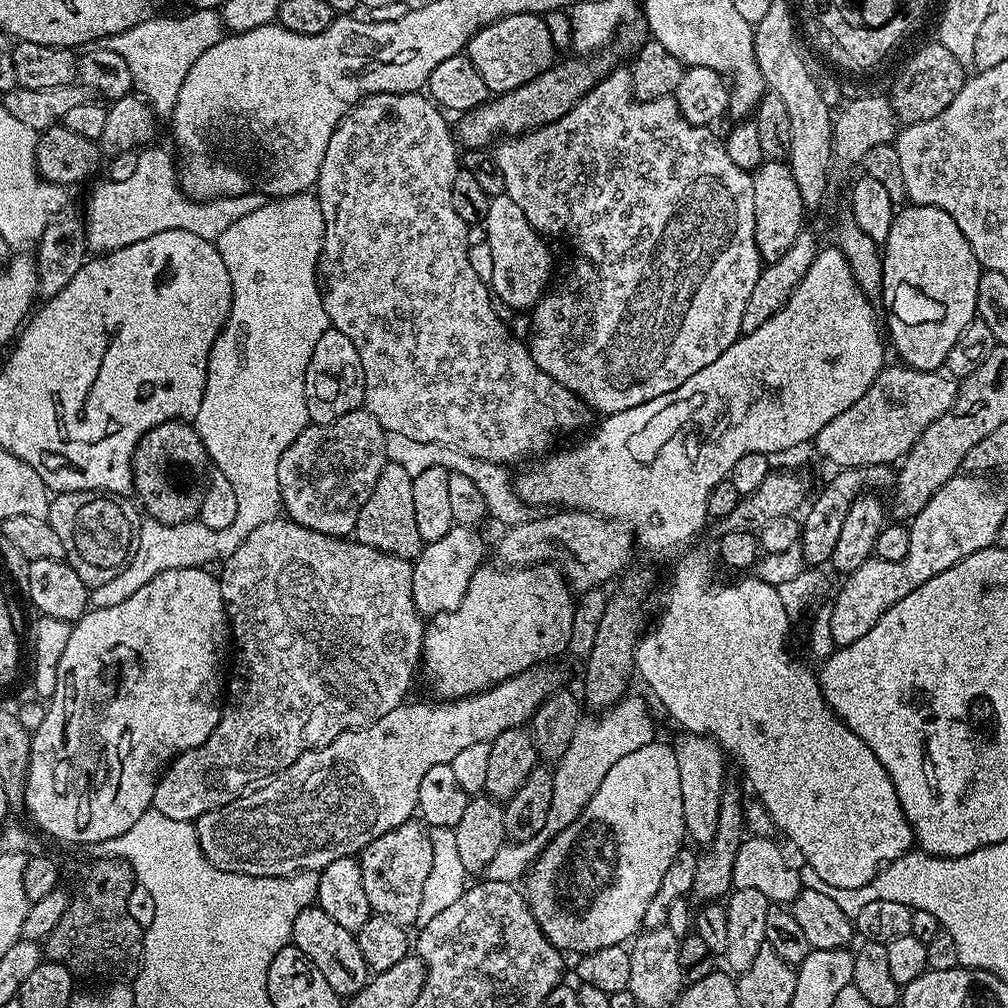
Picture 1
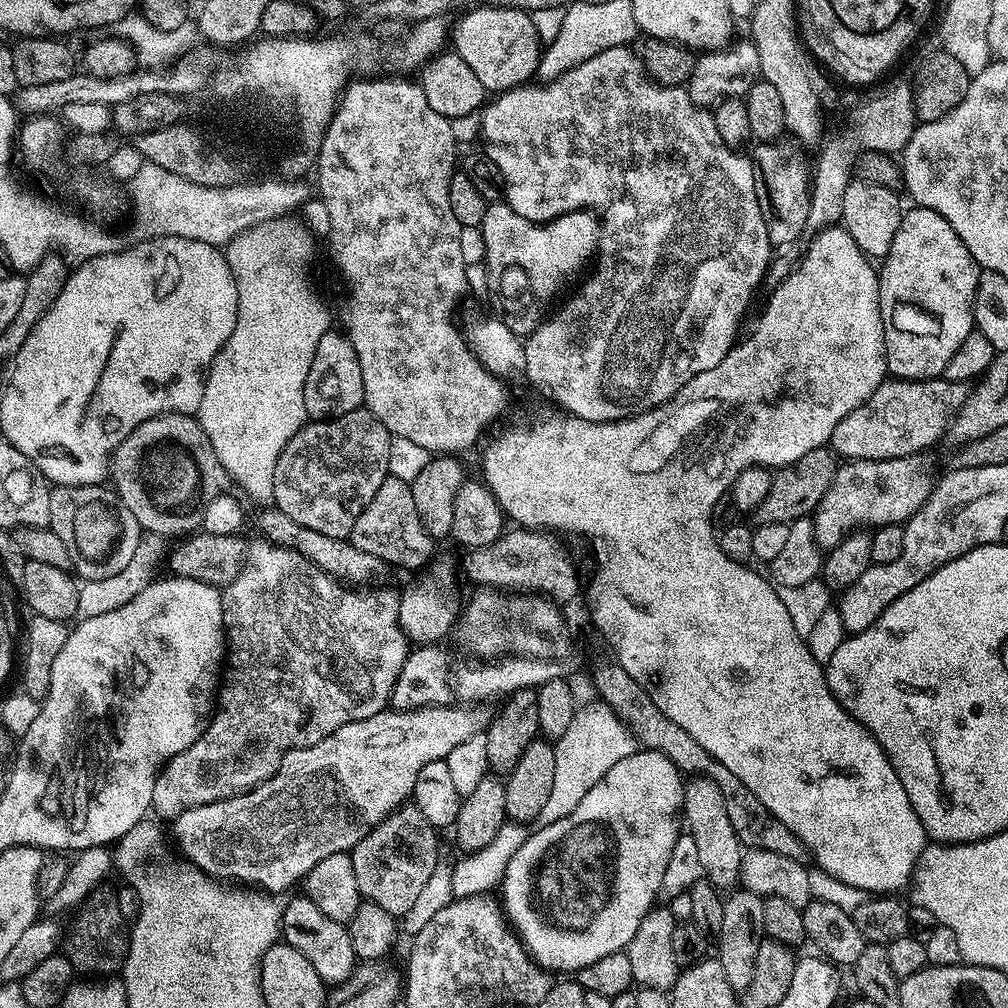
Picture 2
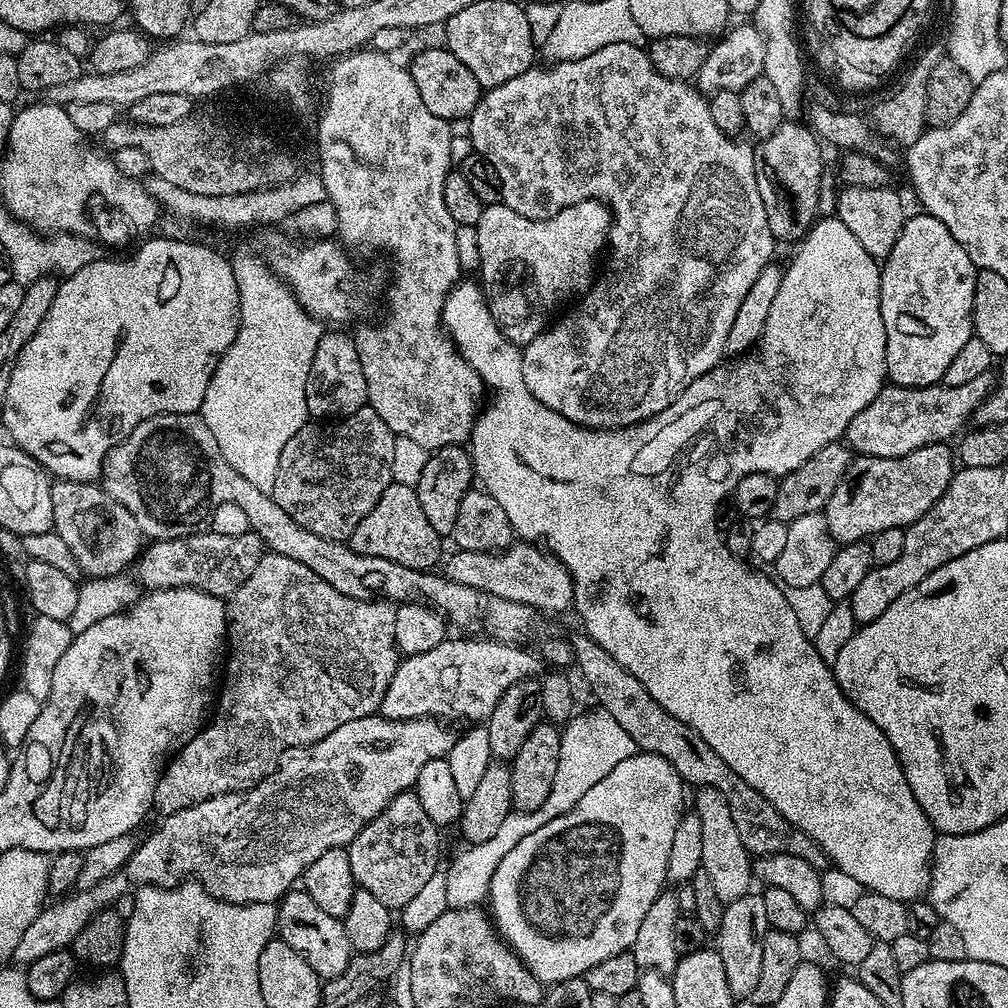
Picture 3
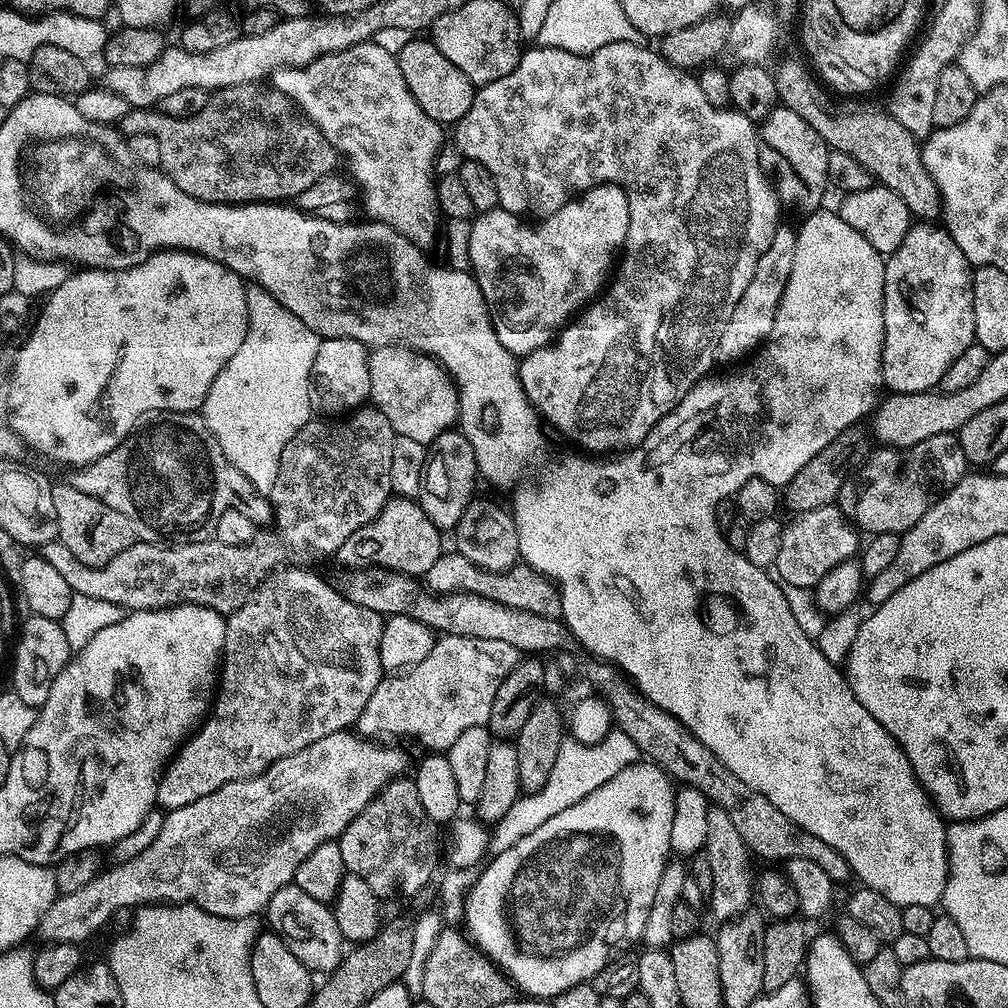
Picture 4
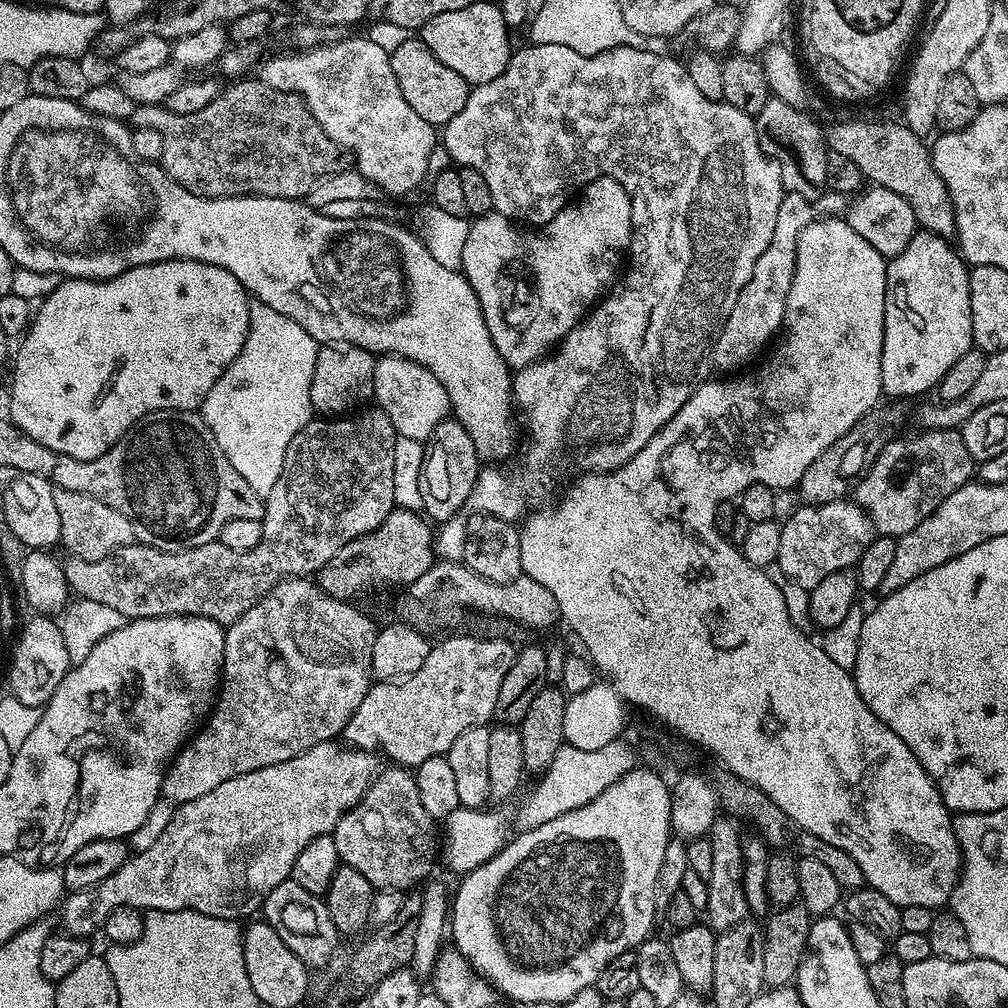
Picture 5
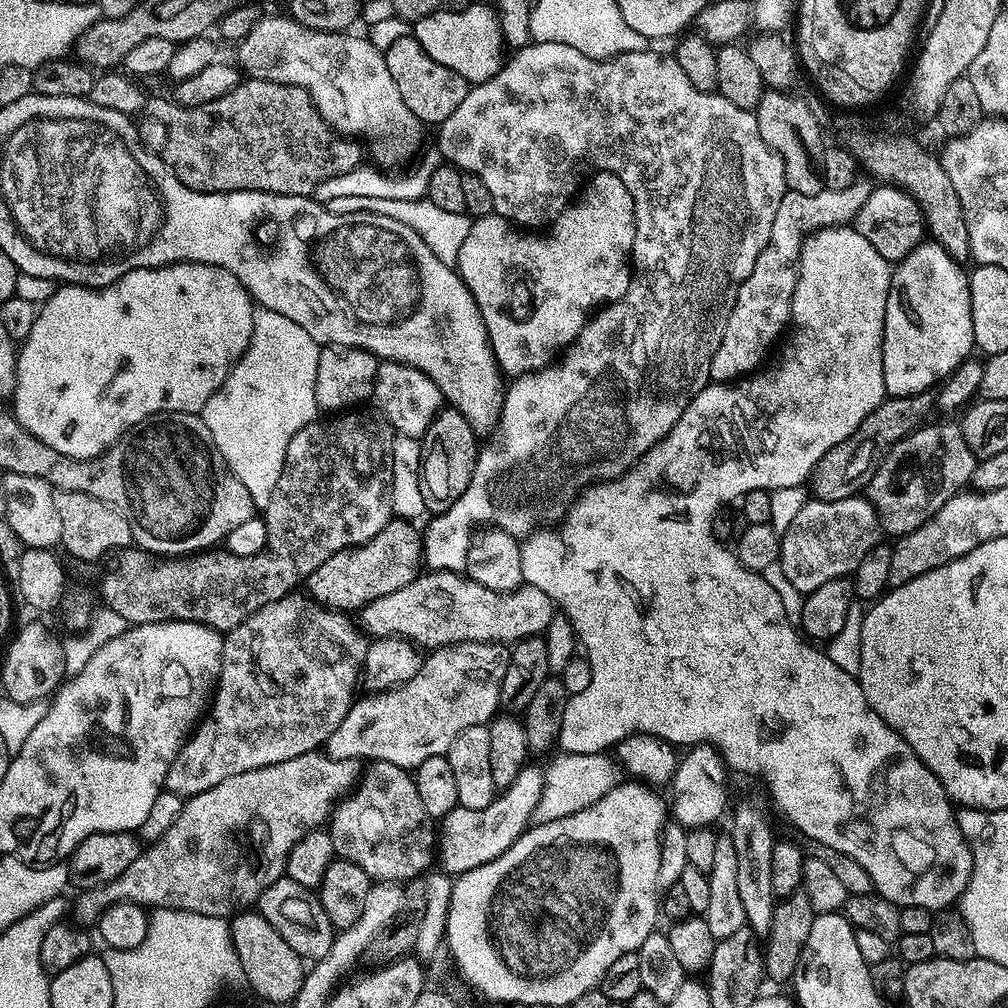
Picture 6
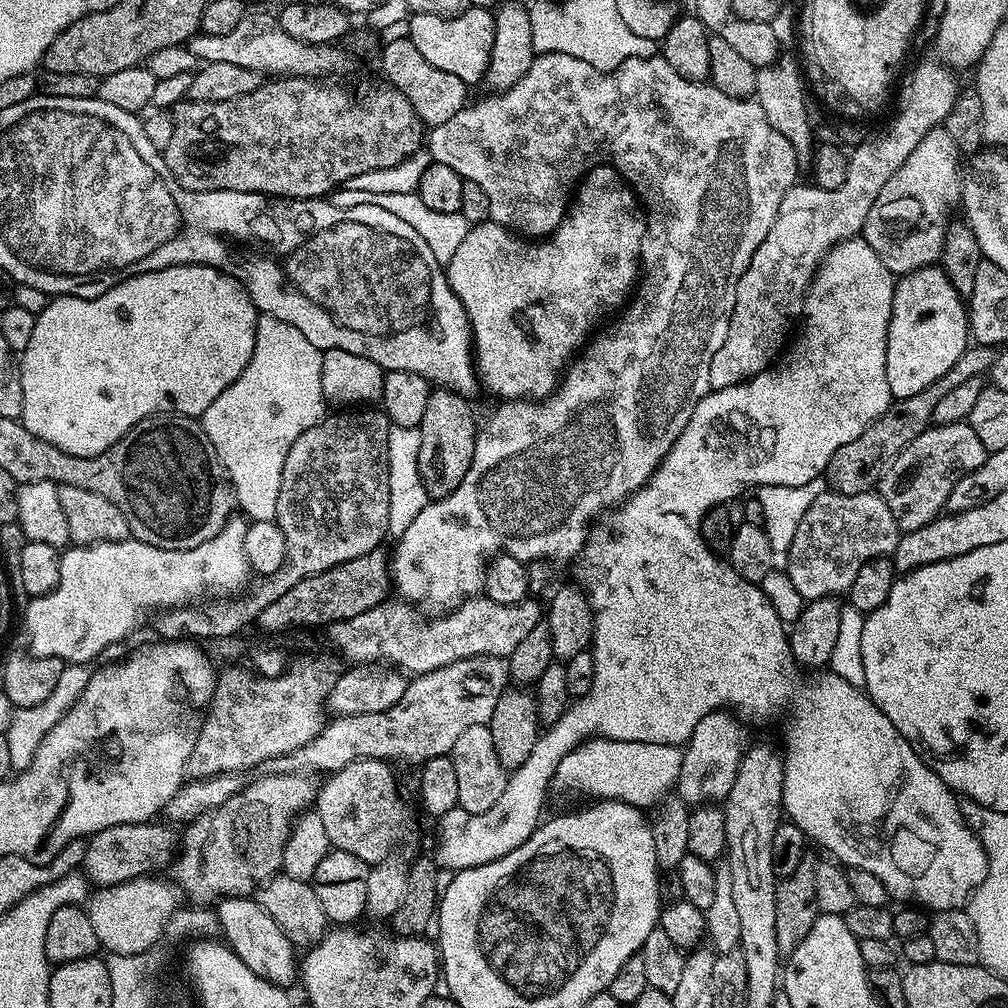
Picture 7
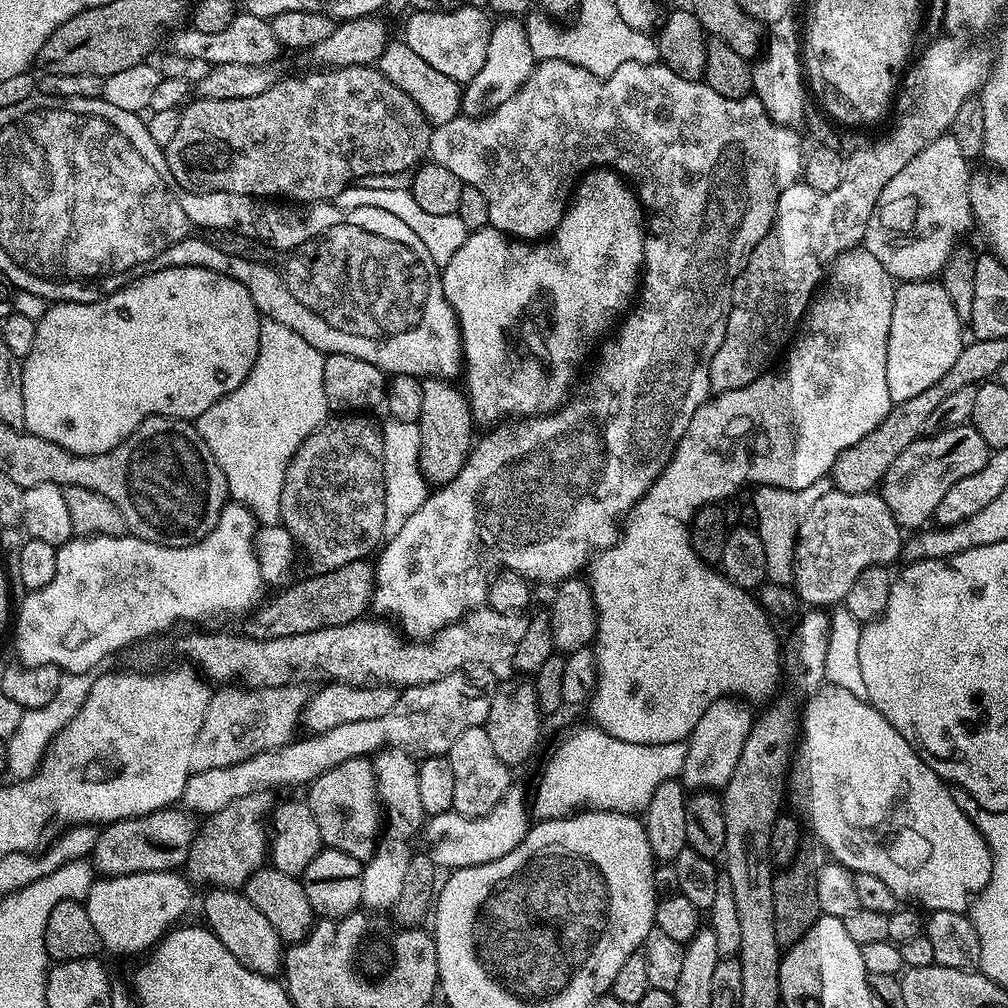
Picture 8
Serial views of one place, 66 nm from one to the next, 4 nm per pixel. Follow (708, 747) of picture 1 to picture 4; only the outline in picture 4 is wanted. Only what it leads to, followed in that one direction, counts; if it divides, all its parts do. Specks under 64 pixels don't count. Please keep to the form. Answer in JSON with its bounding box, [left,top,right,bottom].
[703,806,754,922]

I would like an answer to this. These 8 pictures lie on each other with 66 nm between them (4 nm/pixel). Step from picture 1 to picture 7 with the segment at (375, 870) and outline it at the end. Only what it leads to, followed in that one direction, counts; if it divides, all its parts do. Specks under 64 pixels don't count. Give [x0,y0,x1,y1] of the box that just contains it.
[314,760,412,864]

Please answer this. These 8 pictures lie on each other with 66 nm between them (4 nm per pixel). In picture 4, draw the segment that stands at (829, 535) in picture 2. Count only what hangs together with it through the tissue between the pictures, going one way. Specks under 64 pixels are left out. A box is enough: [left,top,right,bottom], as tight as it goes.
[838,432,970,534]

